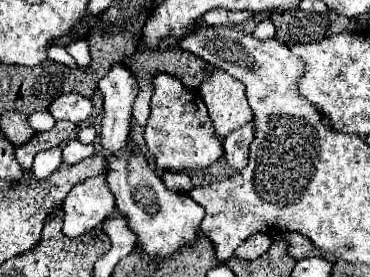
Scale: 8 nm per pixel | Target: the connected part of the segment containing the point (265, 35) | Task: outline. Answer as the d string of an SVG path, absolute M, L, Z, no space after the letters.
M270 19L266 21L260 21L254 29L254 33L258 33L258 39L272 39L274 37L274 25Z

